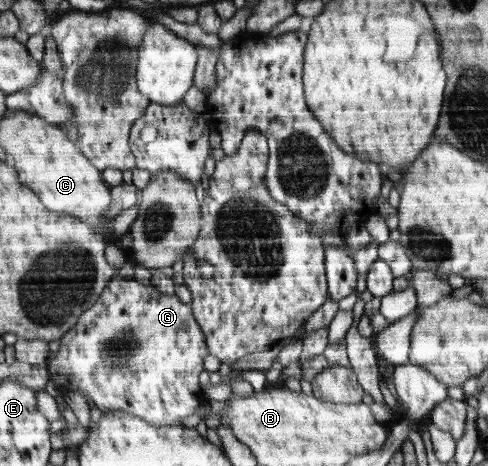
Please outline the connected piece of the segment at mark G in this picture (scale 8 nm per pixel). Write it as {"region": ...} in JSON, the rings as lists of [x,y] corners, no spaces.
{"region":[[[122,278],[110,281],[90,311],[81,315],[74,331],[61,338],[60,348],[46,363],[49,380],[63,393],[80,391],[102,412],[126,411],[158,426],[180,426],[184,425],[184,417],[196,413],[196,407],[204,399],[198,375],[204,369],[204,358],[210,354],[205,333],[190,304],[182,302],[175,294],[157,292],[152,284]]]}

